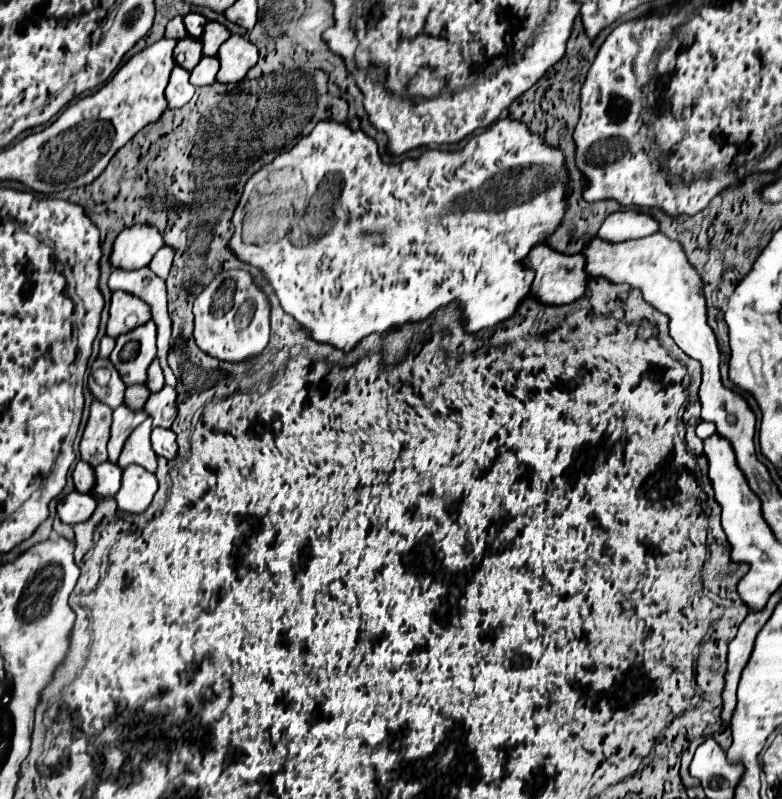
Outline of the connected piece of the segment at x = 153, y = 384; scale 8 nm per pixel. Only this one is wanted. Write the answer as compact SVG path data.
M154 358L152 364L150 364L150 368L148 368L146 386L148 386L152 392L158 392L158 390L164 386L164 374L162 374L162 368L160 368L160 364L158 364L158 358Z

